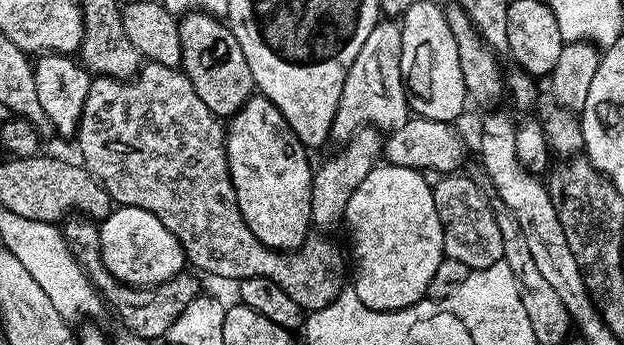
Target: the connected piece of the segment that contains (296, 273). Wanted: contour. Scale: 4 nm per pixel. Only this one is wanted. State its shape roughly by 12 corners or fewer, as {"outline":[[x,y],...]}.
{"outline":[[184,71],[90,82],[75,142],[114,204],[198,272],[307,313],[347,287],[321,233],[276,251],[239,213],[222,120]]}

